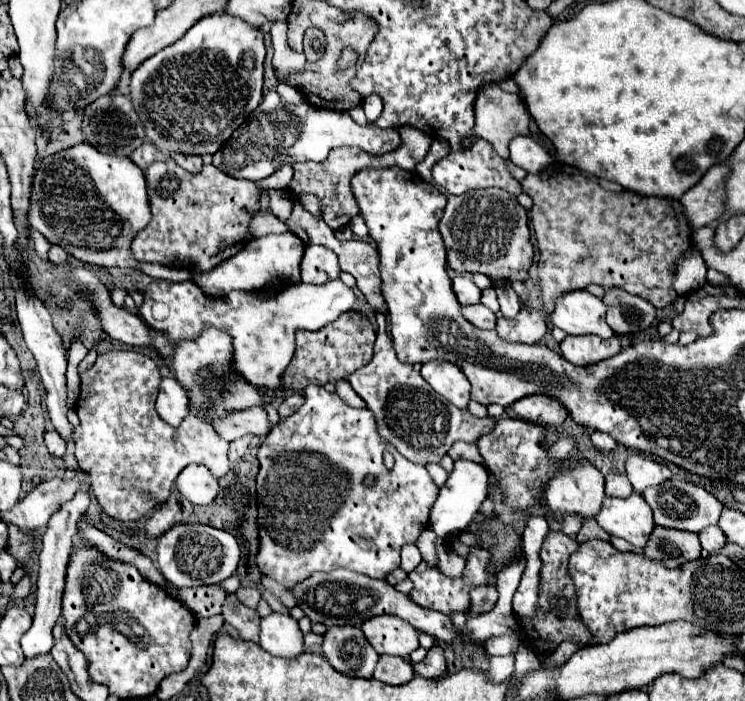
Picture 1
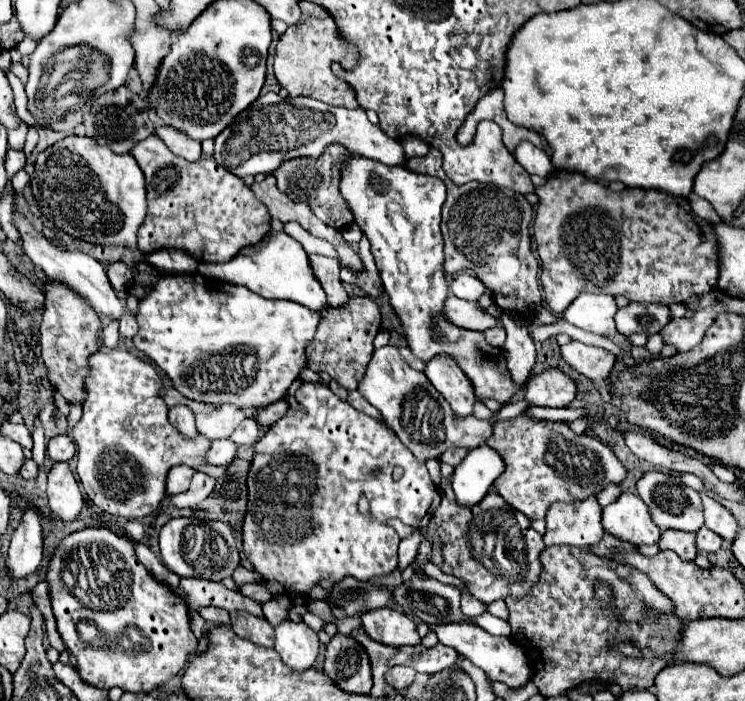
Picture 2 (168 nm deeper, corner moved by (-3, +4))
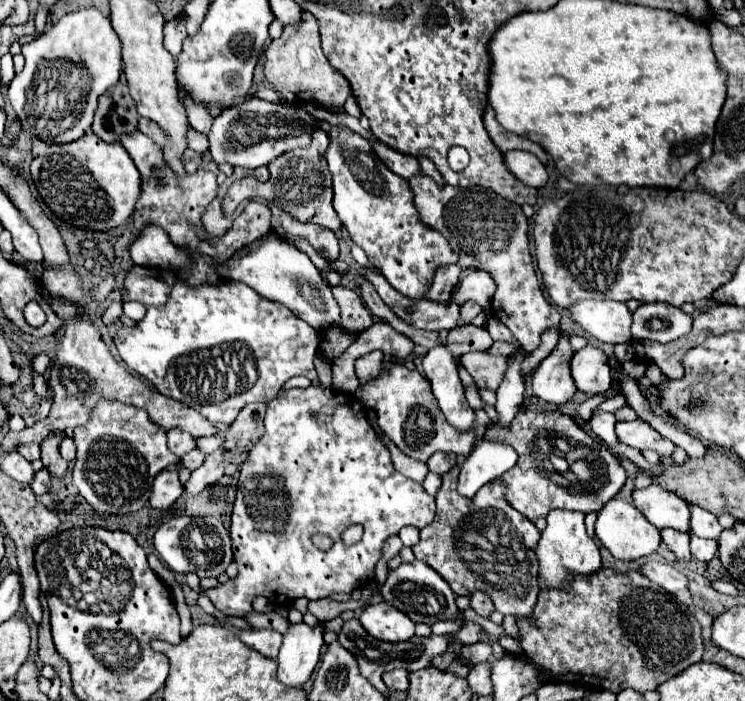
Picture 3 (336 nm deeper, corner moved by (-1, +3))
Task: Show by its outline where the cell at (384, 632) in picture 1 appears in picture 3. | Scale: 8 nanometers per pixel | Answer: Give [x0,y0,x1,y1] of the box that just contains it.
[360,601,414,643]

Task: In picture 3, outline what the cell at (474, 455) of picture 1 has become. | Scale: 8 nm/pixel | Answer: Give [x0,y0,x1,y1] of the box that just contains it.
[426,451,456,475]

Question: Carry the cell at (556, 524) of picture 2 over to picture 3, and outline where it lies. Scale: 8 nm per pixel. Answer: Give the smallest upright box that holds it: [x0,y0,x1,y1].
[536,509,602,589]

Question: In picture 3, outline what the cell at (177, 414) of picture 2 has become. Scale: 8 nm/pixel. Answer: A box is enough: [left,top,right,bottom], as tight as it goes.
[168,429,194,457]

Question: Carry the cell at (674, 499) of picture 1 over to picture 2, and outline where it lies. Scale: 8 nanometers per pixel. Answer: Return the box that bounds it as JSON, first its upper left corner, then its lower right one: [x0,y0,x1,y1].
[636,470,704,532]

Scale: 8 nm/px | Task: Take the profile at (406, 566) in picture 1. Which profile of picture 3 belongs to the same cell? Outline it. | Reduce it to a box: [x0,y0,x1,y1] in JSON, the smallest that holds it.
[400,527,420,547]

